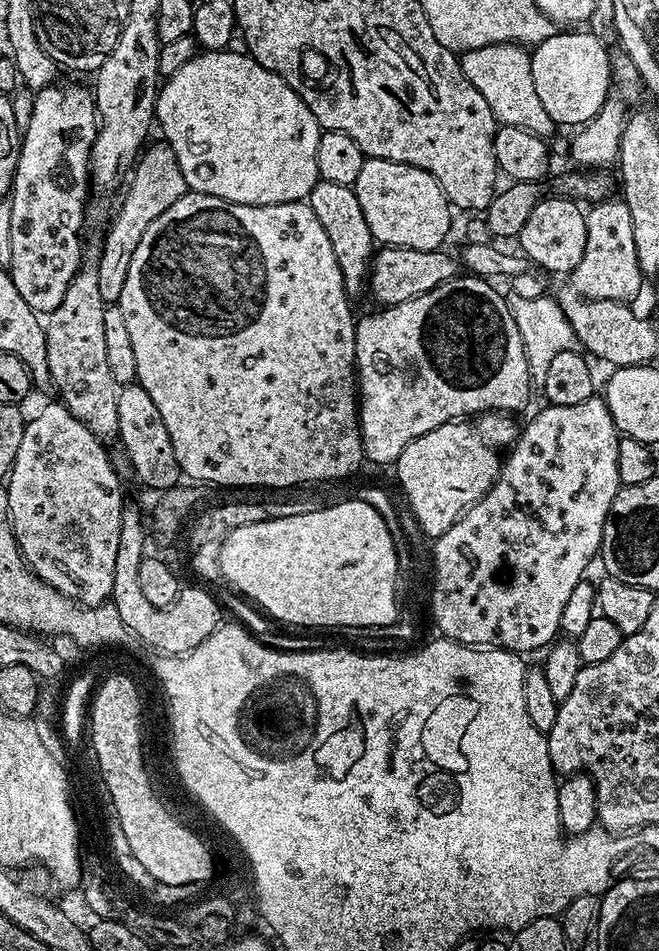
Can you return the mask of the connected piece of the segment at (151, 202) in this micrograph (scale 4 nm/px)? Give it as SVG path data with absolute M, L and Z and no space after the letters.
M166 142L149 143L141 151L123 189L124 201L120 209L115 209L106 231L103 233L104 245L100 248L100 260L95 261L98 270L98 291L102 294L105 305L119 305L122 286L126 286L126 274L130 274L130 261L134 259L134 250L138 250L138 242L142 242L142 234L150 230L150 222L158 218L178 198L189 191L186 178L182 178L182 170L178 166L178 158L174 150Z

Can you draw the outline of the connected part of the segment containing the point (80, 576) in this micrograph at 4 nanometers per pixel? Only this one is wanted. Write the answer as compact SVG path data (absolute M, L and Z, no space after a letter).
M62 402L48 404L36 417L29 419L22 430L22 443L18 445L18 454L12 463L12 470L6 477L6 487L8 490L8 519L12 522L12 533L18 542L18 550L22 558L32 569L32 573L42 582L46 582L54 590L58 590L64 596L68 596L77 604L103 604L112 595L114 586L114 561L118 559L118 542L120 541L120 519L122 510L126 503L126 497L120 493L121 477L116 475L112 465L112 457L109 449L101 444L100 439L82 423Z

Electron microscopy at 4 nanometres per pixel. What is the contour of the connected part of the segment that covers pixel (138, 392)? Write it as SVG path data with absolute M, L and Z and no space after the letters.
M139 382L123 385L118 391L118 430L120 431L119 447L128 456L131 475L137 476L156 494L161 494L179 485L182 473L178 458L174 458L174 445L170 443L170 433L166 431L166 422L162 422L162 413L154 406L150 394Z

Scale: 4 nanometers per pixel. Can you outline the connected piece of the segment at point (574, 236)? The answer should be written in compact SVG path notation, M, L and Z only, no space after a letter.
M559 194L549 197L549 200L548 197L539 200L530 210L530 218L526 218L526 226L522 226L518 237L519 251L535 267L537 264L548 272L571 274L578 262L582 262L582 253L586 251L586 212L575 200Z

